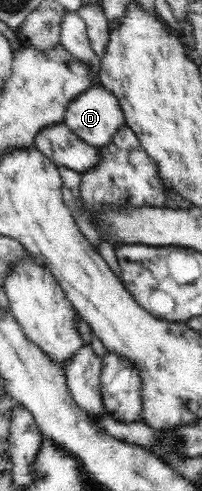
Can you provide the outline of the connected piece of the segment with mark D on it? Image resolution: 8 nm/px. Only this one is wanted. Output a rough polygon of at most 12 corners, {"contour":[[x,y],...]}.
{"contour":[[102,84],[67,105],[63,121],[94,147],[127,125]]}

